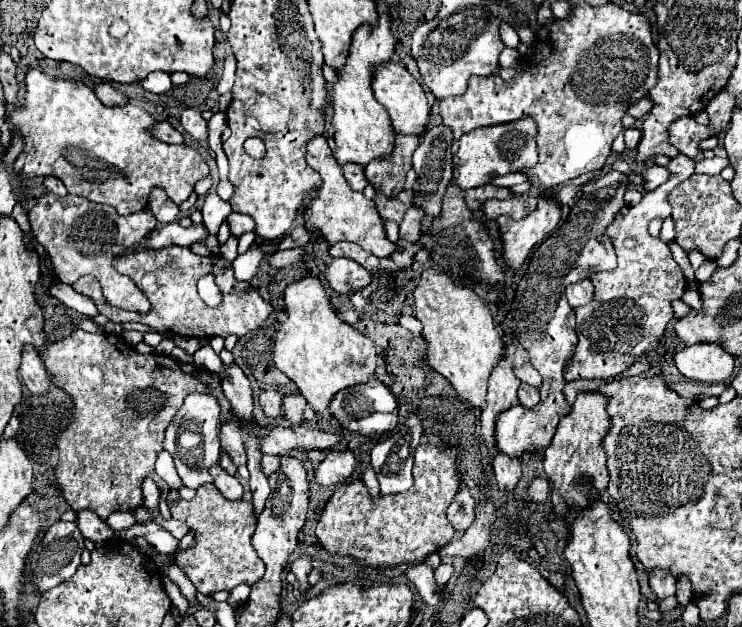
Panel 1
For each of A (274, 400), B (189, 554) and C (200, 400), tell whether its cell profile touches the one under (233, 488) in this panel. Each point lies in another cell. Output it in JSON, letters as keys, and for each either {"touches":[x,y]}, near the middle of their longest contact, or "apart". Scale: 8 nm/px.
{"A":"apart","B":{"touches":[223,495]},"C":{"touches":[209,473]}}

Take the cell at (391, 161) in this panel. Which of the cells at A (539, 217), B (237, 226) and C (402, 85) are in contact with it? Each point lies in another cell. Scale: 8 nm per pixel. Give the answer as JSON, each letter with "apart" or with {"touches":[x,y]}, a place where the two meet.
{"A":"apart","B":"apart","C":{"touches":[407,134]}}

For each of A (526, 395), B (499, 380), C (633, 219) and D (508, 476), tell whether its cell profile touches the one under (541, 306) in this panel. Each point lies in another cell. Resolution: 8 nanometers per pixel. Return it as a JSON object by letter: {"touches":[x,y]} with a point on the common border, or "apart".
{"A":{"touches":[532,406]},"B":{"touches":[495,421]},"C":{"touches":[611,244]},"D":{"touches":[508,455]}}

